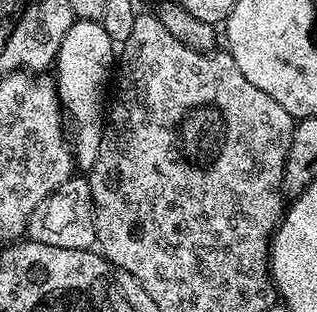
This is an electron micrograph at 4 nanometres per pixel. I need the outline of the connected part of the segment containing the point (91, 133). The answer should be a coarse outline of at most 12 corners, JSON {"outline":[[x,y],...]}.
{"outline":[[76,20],[54,83],[77,169],[91,170],[106,123],[114,45]]}

